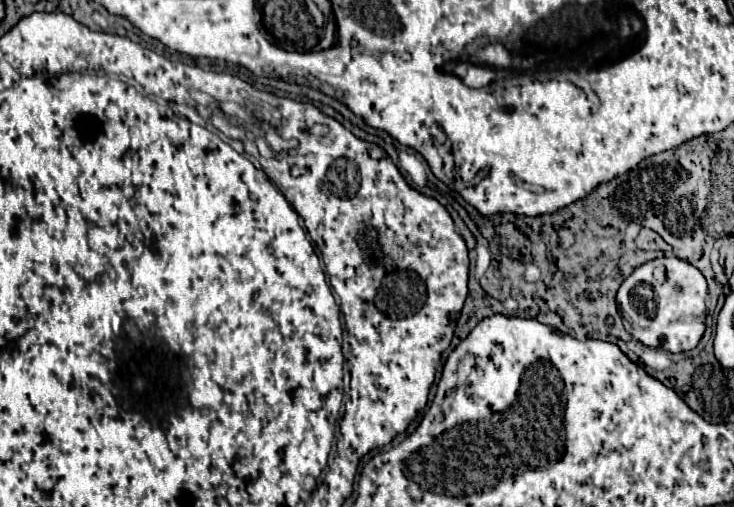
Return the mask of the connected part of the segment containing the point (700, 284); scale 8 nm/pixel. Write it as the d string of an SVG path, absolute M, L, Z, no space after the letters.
M662 257L634 269L616 293L616 303L626 331L648 347L660 347L670 353L694 349L704 335L708 285L704 275L678 257Z

